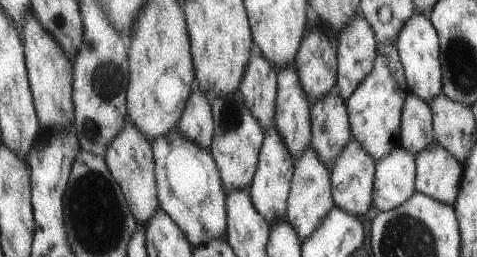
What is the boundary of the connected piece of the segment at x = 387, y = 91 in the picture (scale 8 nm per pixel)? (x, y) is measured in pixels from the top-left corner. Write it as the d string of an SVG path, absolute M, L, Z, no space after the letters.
M377 42L370 71L344 100L350 135L374 161L385 156L391 148L400 146L398 143L400 110L406 93L402 66L393 43Z

